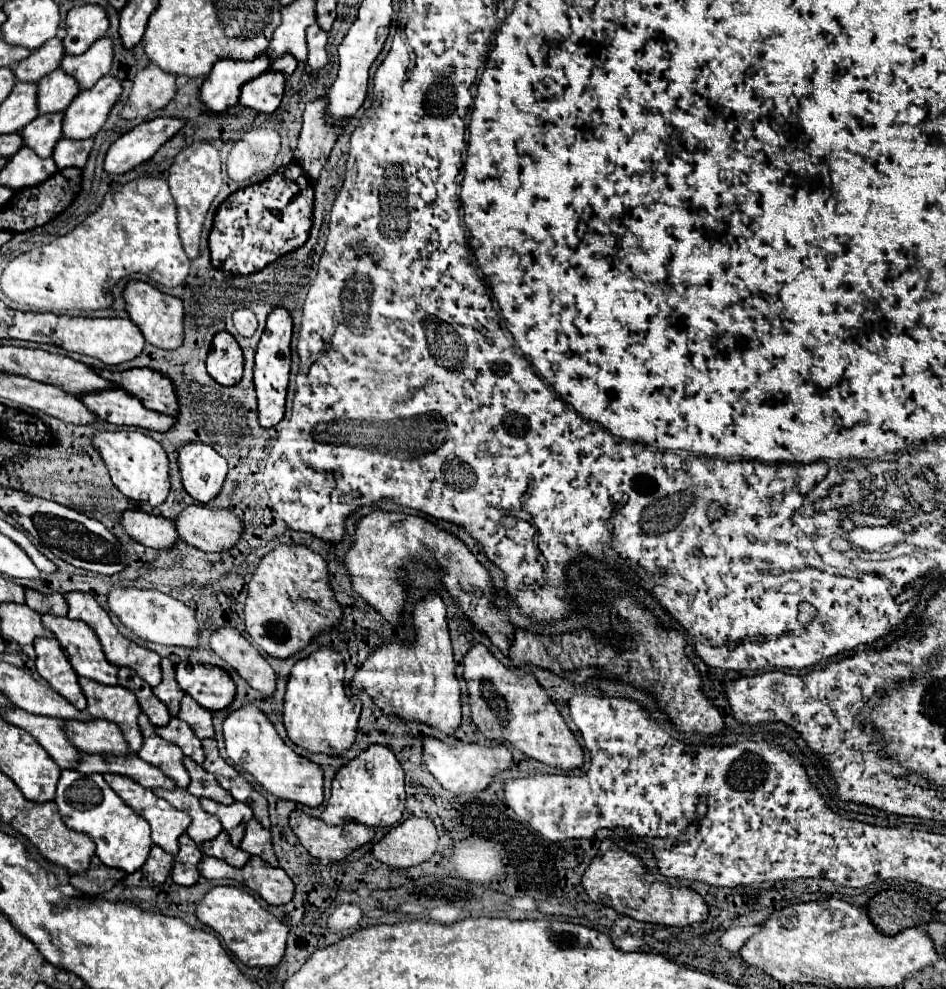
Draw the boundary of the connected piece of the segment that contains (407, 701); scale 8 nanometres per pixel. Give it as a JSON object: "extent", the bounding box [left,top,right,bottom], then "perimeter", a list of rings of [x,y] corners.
{"extent":[350,595,462,735],"perimeter":[[[438,595],[420,601],[414,609],[416,641],[412,647],[400,643],[388,643],[378,647],[368,661],[356,671],[350,687],[352,695],[362,689],[372,697],[376,707],[388,717],[402,721],[426,723],[446,735],[452,735],[462,723],[460,709],[460,685],[456,679],[456,663],[452,657],[452,645],[446,623],[446,605]]]}

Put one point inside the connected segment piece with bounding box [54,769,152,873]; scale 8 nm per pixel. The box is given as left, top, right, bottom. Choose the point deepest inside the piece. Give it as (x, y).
(86, 803)

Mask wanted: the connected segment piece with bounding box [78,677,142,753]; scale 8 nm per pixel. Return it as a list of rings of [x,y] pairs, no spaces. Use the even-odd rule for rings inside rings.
[[[78,679],[82,693],[88,701],[86,711],[96,719],[112,721],[120,727],[130,753],[136,753],[142,747],[142,733],[138,729],[138,715],[140,705],[132,691],[120,687],[120,685],[98,685],[90,679]]]

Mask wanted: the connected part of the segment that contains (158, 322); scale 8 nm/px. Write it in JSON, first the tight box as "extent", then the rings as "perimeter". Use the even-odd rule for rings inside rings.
{"extent":[124,281,184,349],"perimeter":[[[130,281],[124,291],[126,297],[126,309],[130,319],[138,325],[138,329],[144,333],[144,339],[160,349],[176,349],[182,345],[184,337],[184,307],[178,297],[166,295],[158,291],[156,287],[142,283],[142,281]]]}

